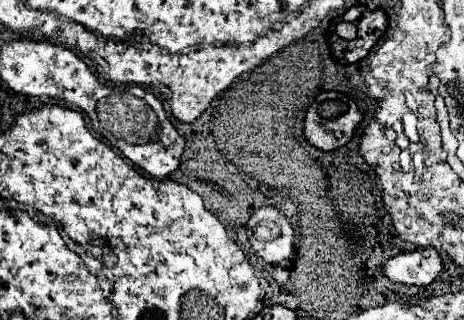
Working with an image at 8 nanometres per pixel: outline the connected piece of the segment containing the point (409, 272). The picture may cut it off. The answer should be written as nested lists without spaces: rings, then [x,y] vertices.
[[[416,249],[390,257],[382,265],[386,279],[404,285],[430,285],[442,273],[442,259],[436,249]]]

